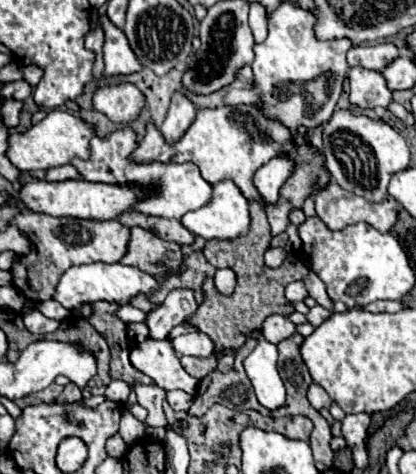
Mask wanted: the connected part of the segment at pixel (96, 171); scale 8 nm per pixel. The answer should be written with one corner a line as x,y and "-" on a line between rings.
126,125
116,129
114,133
100,137
94,135
90,139
90,159
72,159
72,167
82,175
84,181
98,181
108,185
134,185
148,191
146,197
134,203
134,209
144,215
180,219
186,211
202,207
206,199
210,199
210,183
200,177
200,171
194,163
138,163
132,159
132,153
138,149
136,131

